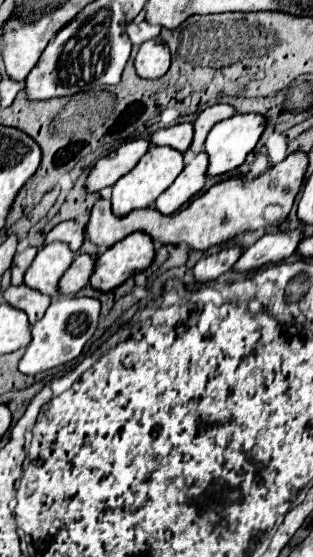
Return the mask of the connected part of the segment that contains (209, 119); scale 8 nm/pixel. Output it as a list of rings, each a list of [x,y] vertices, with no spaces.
[[[214,104],[214,106],[208,106],[196,120],[194,120],[194,136],[192,136],[192,144],[186,152],[186,158],[190,156],[196,156],[198,152],[202,152],[202,142],[206,140],[210,128],[220,122],[220,120],[226,120],[230,116],[234,116],[234,108],[230,108],[228,104]]]

